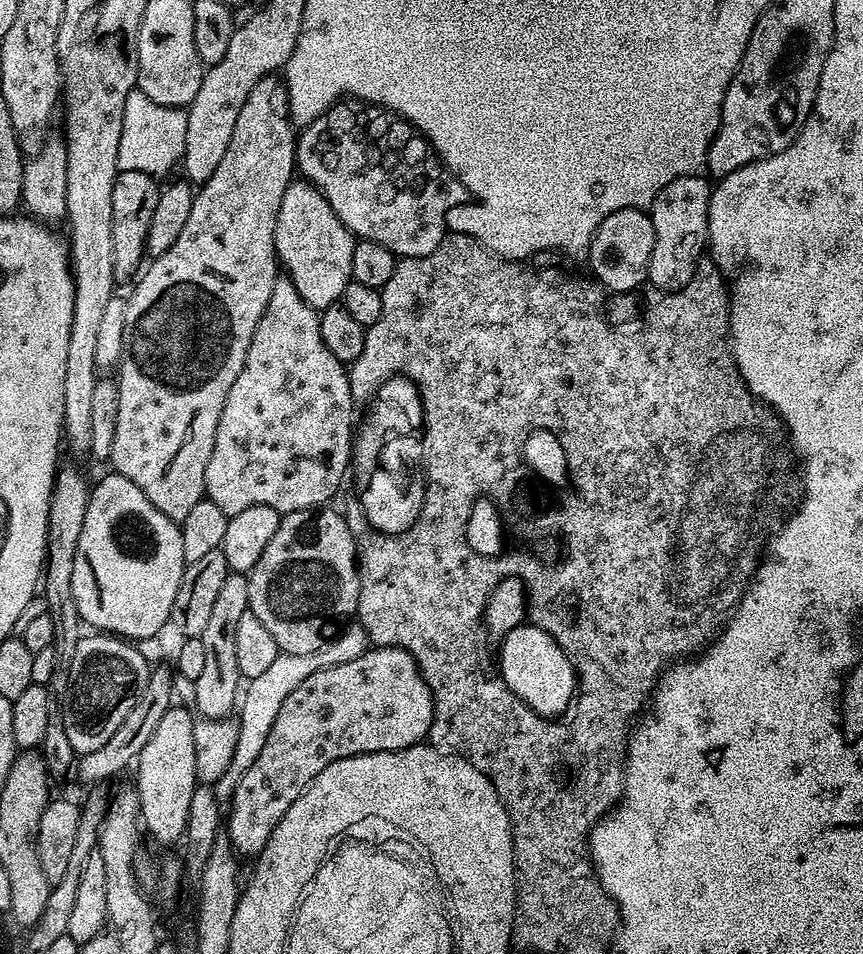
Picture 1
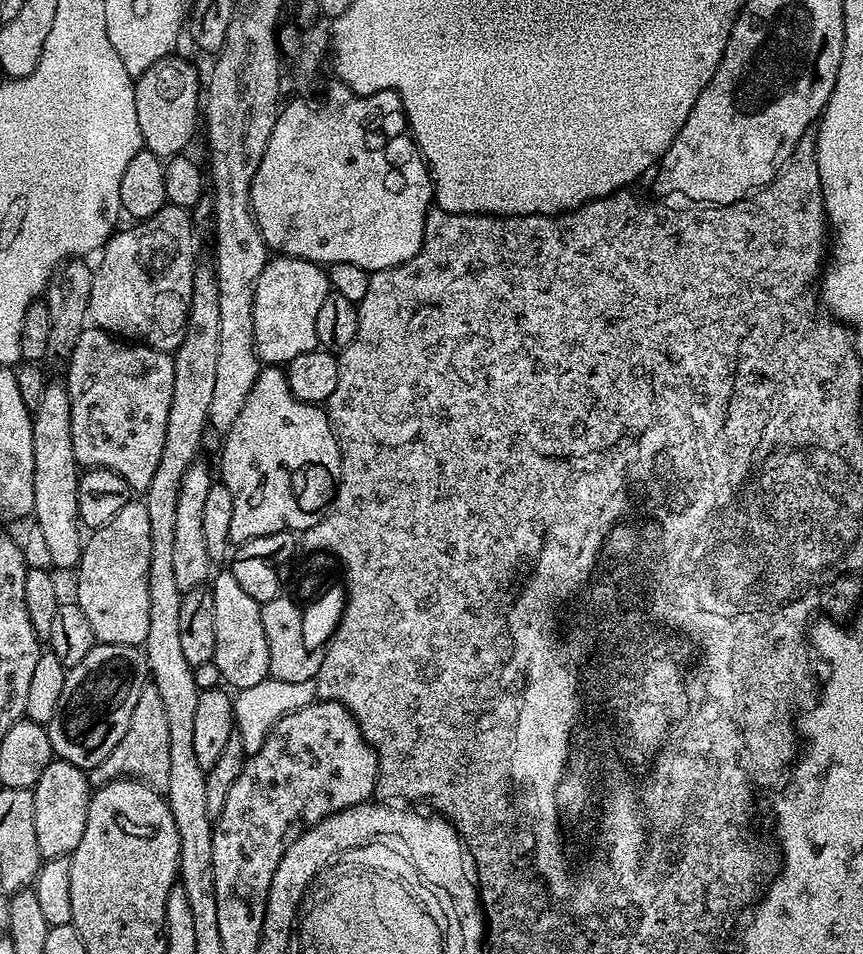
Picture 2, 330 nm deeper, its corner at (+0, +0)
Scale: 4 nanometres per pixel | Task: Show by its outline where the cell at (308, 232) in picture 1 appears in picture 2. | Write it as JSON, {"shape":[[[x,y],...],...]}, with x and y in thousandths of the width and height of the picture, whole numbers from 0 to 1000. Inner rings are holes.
{"shape":[[[344,268],[312,271],[294,304],[294,358],[307,383],[333,384],[345,371],[367,365],[368,325],[381,305],[380,286],[372,278]]]}

